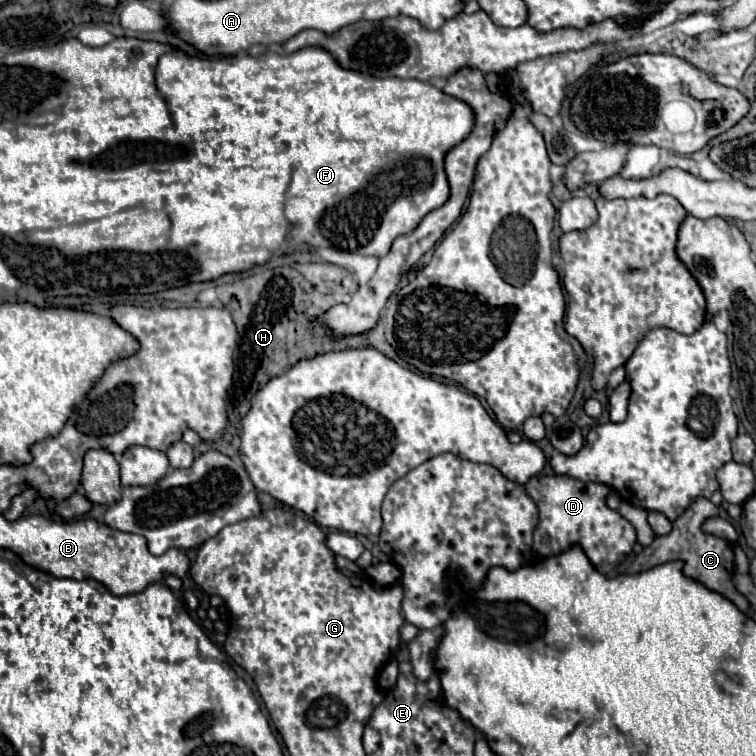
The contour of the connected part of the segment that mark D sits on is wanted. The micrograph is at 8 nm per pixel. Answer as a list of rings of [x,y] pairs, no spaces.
[[[565,475],[533,477],[525,483],[525,491],[539,507],[539,527],[535,529],[533,551],[539,557],[557,555],[579,543],[585,549],[589,561],[603,573],[621,563],[621,559],[633,549],[637,541],[635,527],[617,511],[605,505],[609,487],[603,483],[583,483]]]

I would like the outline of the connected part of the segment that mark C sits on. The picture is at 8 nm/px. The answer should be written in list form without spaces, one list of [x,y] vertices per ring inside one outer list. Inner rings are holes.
[[[697,499],[697,501],[693,501],[685,509],[685,513],[673,523],[673,531],[669,535],[655,537],[655,541],[649,547],[645,547],[635,557],[635,561],[631,563],[631,567],[633,567],[635,573],[639,573],[639,571],[647,571],[651,567],[663,565],[667,561],[683,559],[685,561],[685,575],[687,577],[703,583],[711,591],[717,591],[717,593],[725,595],[729,601],[733,601],[745,613],[749,609],[749,601],[739,591],[735,591],[735,585],[731,581],[733,569],[735,569],[735,557],[733,557],[731,545],[725,539],[719,539],[715,535],[709,535],[709,533],[705,533],[701,529],[703,521],[709,519],[709,517],[715,517],[715,515],[719,515],[719,507],[715,507],[709,499]]]

